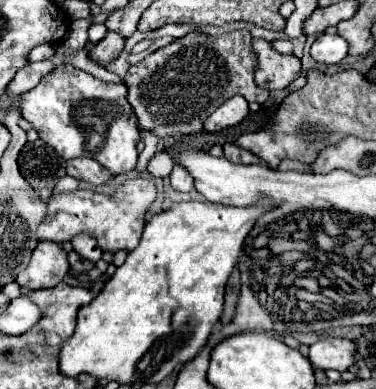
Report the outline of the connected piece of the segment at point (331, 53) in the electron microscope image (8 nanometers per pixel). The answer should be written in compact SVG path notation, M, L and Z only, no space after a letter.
M322 33L316 37L316 41L310 47L310 55L318 61L318 63L340 63L346 55L348 55L348 45L340 35L328 35Z

